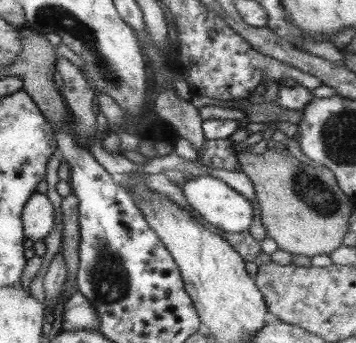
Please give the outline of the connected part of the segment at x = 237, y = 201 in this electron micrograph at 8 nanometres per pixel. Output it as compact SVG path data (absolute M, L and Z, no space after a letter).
M207 174L200 175L186 180L180 184L180 187L183 191L184 199L192 210L196 214L198 213L206 223L214 225L220 231L237 234L247 231L250 223L252 223L252 205L220 179Z

